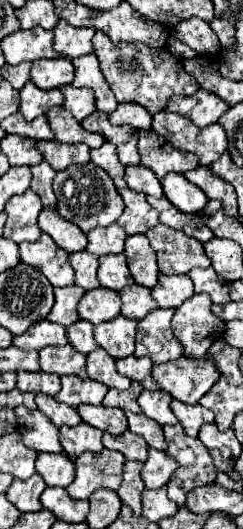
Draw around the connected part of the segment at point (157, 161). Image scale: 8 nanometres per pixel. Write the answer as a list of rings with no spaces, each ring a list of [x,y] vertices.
[[[140,130],[138,150],[140,150],[142,164],[148,166],[160,180],[168,172],[184,174],[198,166],[194,154],[176,150],[168,140],[160,138],[154,130]]]

